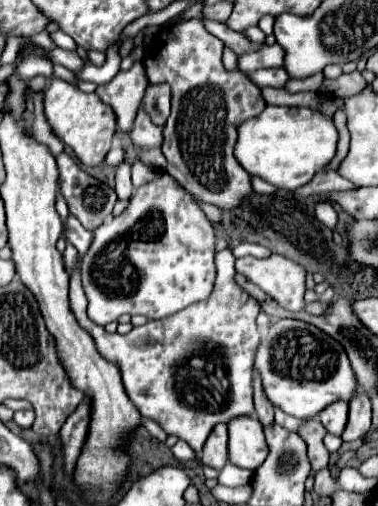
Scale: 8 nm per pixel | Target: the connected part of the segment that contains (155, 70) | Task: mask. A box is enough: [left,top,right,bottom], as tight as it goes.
[142,19,266,209]

